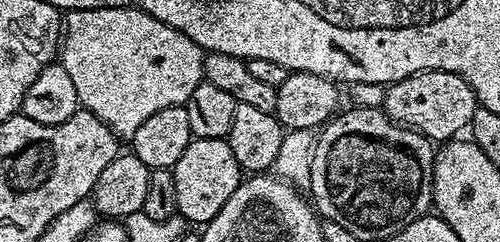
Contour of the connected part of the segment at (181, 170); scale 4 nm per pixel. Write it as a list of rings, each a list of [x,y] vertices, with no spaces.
[[[194,138],[180,154],[180,158],[172,169],[176,178],[176,206],[178,216],[183,221],[205,226],[232,198],[236,186],[244,179],[242,168],[236,162],[236,154],[232,154],[232,146],[229,139],[223,138]]]

